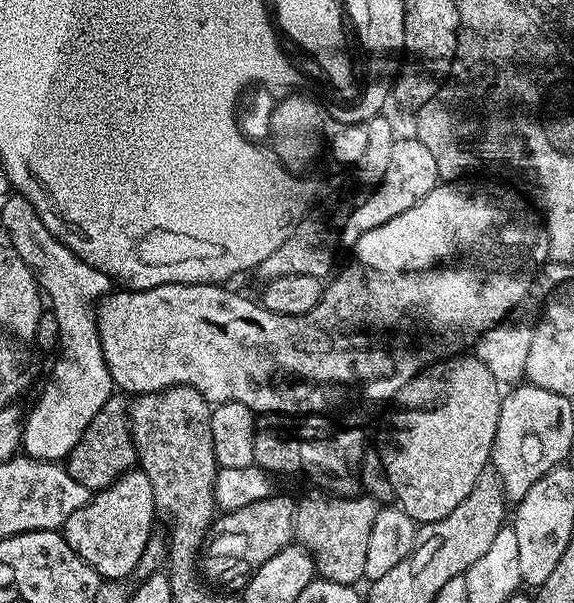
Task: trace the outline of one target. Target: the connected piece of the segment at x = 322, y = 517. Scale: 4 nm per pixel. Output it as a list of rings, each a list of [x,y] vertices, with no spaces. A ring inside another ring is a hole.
[[[314,492],[306,494],[296,506],[294,515],[294,536],[301,545],[316,555],[316,570],[327,582],[340,582],[345,586],[354,586],[366,578],[364,563],[368,561],[368,540],[372,536],[372,523],[380,509],[380,502],[369,498],[366,492],[357,496],[343,496],[329,492]]]

